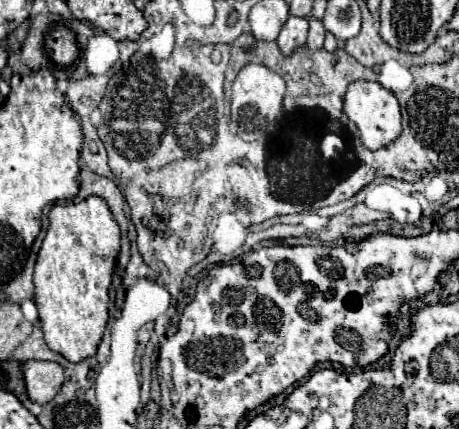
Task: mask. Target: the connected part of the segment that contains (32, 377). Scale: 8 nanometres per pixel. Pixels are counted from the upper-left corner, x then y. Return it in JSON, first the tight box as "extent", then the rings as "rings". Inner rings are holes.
{"extent":[22,360,64,404],"rings":[[[28,360],[22,364],[22,370],[24,370],[28,396],[32,402],[38,402],[38,404],[50,402],[58,394],[64,382],[64,370],[56,362]]]}

